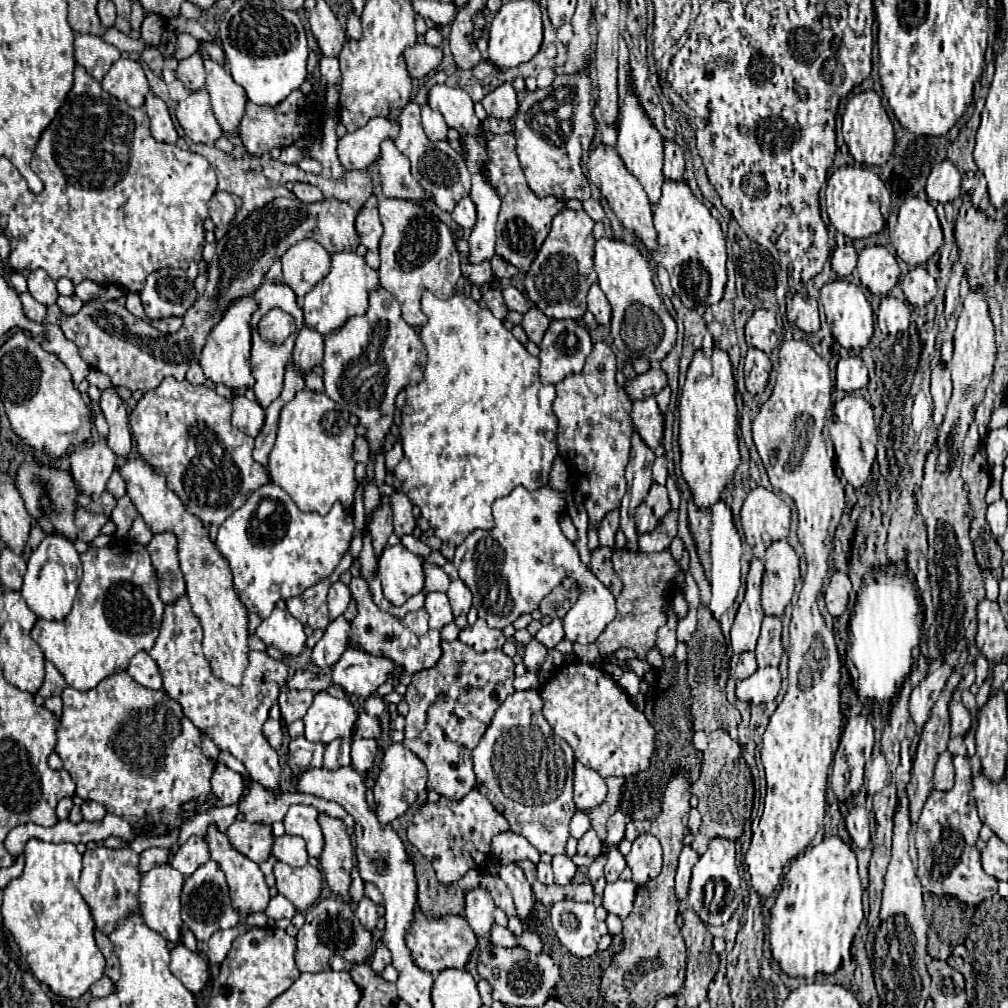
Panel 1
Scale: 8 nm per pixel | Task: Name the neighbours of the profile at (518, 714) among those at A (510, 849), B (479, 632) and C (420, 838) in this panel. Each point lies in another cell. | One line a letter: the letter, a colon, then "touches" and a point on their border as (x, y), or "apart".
A: touches (526, 840)
B: apart
C: touches (494, 806)

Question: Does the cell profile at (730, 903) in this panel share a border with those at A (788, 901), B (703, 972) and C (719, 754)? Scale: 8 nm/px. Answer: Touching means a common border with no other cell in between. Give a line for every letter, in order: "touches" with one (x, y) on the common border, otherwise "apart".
A: apart
B: touches (698, 915)
C: touches (715, 838)

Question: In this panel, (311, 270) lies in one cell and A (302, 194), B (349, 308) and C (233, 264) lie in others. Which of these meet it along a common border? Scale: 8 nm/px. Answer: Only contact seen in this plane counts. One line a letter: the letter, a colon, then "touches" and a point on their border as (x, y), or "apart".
A: apart
B: touches (319, 280)
C: touches (309, 238)

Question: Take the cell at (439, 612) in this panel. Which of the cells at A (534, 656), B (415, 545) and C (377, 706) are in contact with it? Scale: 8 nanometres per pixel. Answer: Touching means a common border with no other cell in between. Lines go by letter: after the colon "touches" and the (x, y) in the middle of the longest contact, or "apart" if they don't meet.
A: apart
B: apart
C: apart

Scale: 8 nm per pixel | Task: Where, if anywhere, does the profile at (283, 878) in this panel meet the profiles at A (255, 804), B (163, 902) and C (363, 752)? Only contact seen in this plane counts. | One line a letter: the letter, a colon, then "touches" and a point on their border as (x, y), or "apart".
A: apart
B: apart
C: apart

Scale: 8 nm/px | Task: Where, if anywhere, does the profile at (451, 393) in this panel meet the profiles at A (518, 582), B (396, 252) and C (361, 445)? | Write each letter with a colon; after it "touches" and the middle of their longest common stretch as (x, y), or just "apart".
A: touches (492, 505)
B: touches (434, 296)
C: apart

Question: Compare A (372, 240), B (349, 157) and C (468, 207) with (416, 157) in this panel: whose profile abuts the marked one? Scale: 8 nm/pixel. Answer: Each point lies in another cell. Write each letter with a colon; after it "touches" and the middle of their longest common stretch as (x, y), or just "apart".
A: apart
B: touches (399, 128)
C: touches (458, 201)

